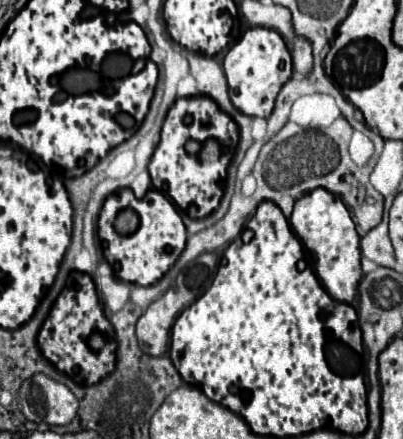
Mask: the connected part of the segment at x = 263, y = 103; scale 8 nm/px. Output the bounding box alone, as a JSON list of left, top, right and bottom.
[223,28,291,118]

